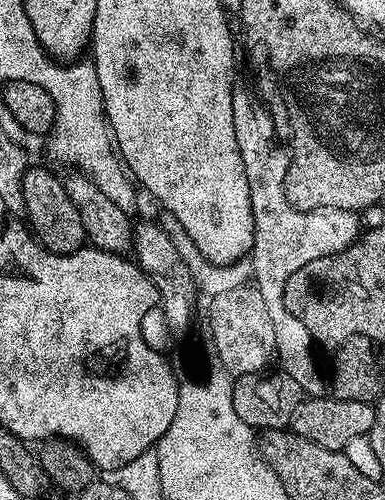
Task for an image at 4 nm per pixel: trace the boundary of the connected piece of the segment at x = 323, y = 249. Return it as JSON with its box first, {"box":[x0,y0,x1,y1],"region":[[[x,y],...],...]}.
{"box":[232,85,360,396],"region":[[[242,85],[235,86],[232,93],[232,125],[236,125],[236,145],[240,149],[240,161],[244,163],[244,177],[247,178],[250,186],[250,201],[254,208],[252,217],[254,218],[254,244],[250,247],[248,262],[252,272],[253,282],[256,284],[259,293],[264,297],[265,308],[268,309],[268,316],[271,317],[273,332],[275,333],[276,363],[279,363],[287,380],[294,383],[302,391],[307,391],[307,396],[325,396],[328,391],[328,379],[318,368],[318,359],[310,352],[312,340],[308,329],[284,305],[284,285],[296,269],[304,269],[308,261],[316,261],[320,257],[328,257],[332,253],[340,253],[348,245],[352,245],[360,234],[358,227],[359,216],[353,211],[344,209],[328,209],[327,211],[298,211],[286,200],[286,192],[283,184],[278,183],[266,172],[266,167],[262,164],[262,119],[264,123],[264,111],[261,106],[250,107],[251,92],[245,91]]]}

